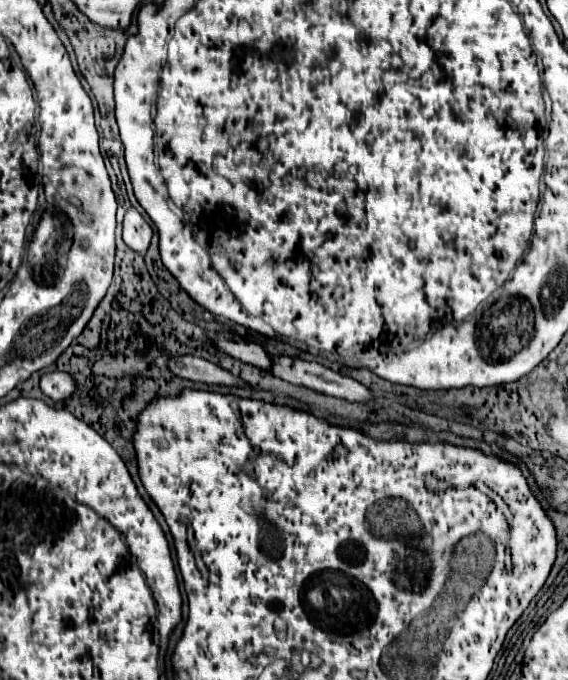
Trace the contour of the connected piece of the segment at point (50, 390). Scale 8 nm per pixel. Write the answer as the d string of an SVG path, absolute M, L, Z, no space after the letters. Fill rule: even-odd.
M54 371L54 373L44 373L40 377L40 389L52 401L64 401L76 393L78 383L70 373Z

